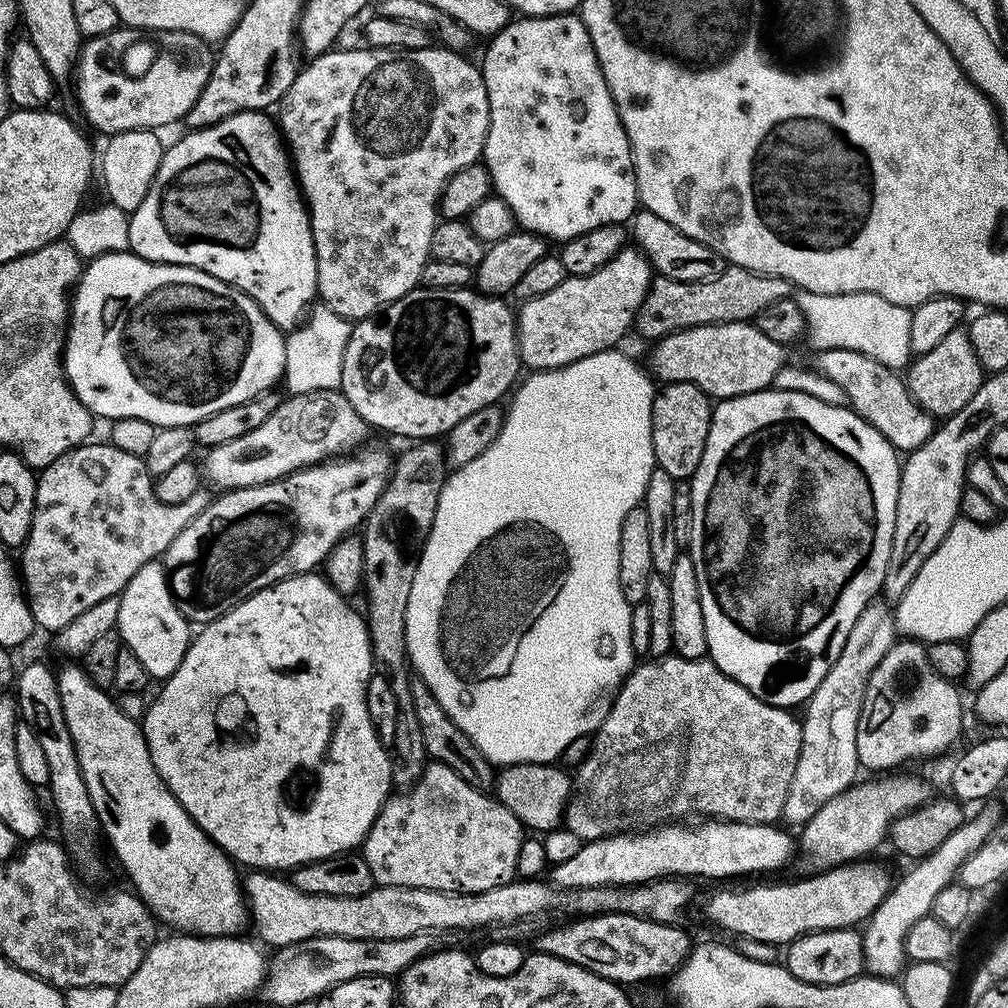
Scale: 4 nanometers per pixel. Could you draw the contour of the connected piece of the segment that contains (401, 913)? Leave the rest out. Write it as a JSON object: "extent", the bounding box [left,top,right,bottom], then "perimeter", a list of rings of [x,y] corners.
{"extent":[242,870,692,950],"perimeter":[[[252,870],[243,877],[242,887],[250,913],[250,924],[254,929],[255,935],[259,937],[265,945],[273,944],[273,949],[279,950],[288,948],[291,944],[300,944],[304,940],[310,940],[315,936],[341,936],[342,938],[386,938],[387,940],[405,940],[410,938],[410,934],[418,934],[419,932],[462,932],[471,934],[475,928],[492,928],[503,926],[505,924],[514,924],[517,920],[531,920],[533,918],[543,917],[543,912],[548,912],[551,908],[569,908],[574,914],[599,914],[601,912],[629,912],[632,916],[643,916],[645,920],[657,920],[663,924],[670,924],[679,921],[679,916],[683,914],[684,907],[692,900],[691,883],[685,882],[680,878],[665,878],[660,881],[653,881],[651,884],[637,886],[605,886],[603,888],[577,888],[575,890],[561,890],[551,883],[545,882],[540,878],[517,878],[511,884],[503,884],[502,886],[494,886],[490,890],[482,890],[481,892],[443,892],[442,890],[426,890],[425,888],[411,888],[410,886],[377,886],[371,888],[366,894],[362,894],[358,898],[330,898],[329,896],[319,896],[318,894],[302,894],[302,890],[298,890],[287,879],[284,880],[283,875],[273,874],[268,870]]]}

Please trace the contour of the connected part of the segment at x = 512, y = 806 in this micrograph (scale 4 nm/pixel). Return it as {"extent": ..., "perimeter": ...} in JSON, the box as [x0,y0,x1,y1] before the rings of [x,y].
{"extent":[494,764,574,834],"perimeter":[[[505,764],[495,773],[494,795],[514,818],[518,818],[525,829],[536,834],[552,832],[561,827],[568,799],[574,794],[574,780],[562,769],[551,764]]]}

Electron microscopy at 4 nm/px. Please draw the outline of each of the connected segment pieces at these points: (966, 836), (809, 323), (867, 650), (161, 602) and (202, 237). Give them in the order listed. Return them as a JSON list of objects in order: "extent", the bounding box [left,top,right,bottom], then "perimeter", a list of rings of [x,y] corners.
[{"extent":[862,812,997,978],"perimeter":[[[980,812],[977,816],[969,815],[962,826],[958,826],[958,830],[954,830],[954,834],[950,834],[950,838],[946,838],[946,842],[942,842],[942,846],[938,846],[938,850],[934,850],[929,856],[923,856],[920,860],[915,861],[911,865],[912,869],[891,885],[888,896],[874,909],[872,916],[869,916],[862,928],[864,938],[864,966],[867,975],[885,978],[896,978],[903,973],[906,967],[906,934],[910,932],[910,926],[914,926],[914,922],[918,922],[922,918],[930,915],[934,906],[934,897],[941,890],[946,890],[946,886],[953,883],[953,880],[959,875],[960,867],[966,862],[966,858],[970,858],[970,854],[974,854],[974,850],[978,850],[978,846],[982,846],[982,842],[986,842],[986,838],[990,838],[990,834],[996,829],[997,817],[992,817],[988,812]]]},{"extent":[794,289,912,371],"perimeter":[[[799,289],[794,296],[805,320],[806,341],[813,351],[850,349],[874,358],[892,371],[905,369],[912,358],[910,344],[911,309],[898,306],[869,292],[841,292],[822,295]]]},{"extent":[781,601,898,827],"perimeter":[[[872,601],[858,616],[842,653],[832,663],[826,677],[819,683],[818,690],[805,705],[806,714],[801,721],[803,744],[781,816],[783,823],[789,827],[803,827],[830,798],[850,788],[859,777],[860,765],[854,744],[866,686],[870,674],[898,638],[895,617],[887,606],[885,601]]]},{"extent":[114,562,190,681],"perimeter":[[[153,562],[142,566],[142,570],[138,570],[138,574],[134,574],[134,578],[130,578],[130,582],[120,593],[118,603],[120,605],[116,608],[114,628],[120,634],[123,647],[131,650],[138,658],[138,662],[142,662],[142,666],[146,666],[148,675],[153,681],[167,680],[174,674],[174,670],[178,670],[178,666],[188,649],[190,622],[180,613],[176,600],[172,597],[172,590],[168,586],[168,573],[164,571],[163,563]]]},{"extent":[129,112,317,330],"perimeter":[[[236,112],[209,128],[200,128],[189,136],[181,138],[177,144],[169,143],[164,150],[164,157],[158,166],[158,174],[146,194],[142,198],[142,206],[130,213],[129,217],[129,249],[134,256],[141,256],[155,264],[181,264],[202,270],[214,278],[227,284],[233,284],[242,290],[261,308],[264,313],[281,330],[291,330],[305,319],[310,305],[317,299],[316,294],[316,251],[312,237],[312,222],[308,218],[308,206],[301,193],[300,185],[294,175],[285,141],[277,121],[260,112]]]}]

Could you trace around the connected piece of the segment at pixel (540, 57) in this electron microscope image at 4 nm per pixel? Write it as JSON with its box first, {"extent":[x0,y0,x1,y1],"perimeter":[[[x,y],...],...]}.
{"extent":[482,14,638,242],"perimeter":[[[576,14],[524,16],[516,19],[509,22],[497,36],[491,37],[487,41],[488,49],[484,52],[484,64],[482,63],[486,94],[490,102],[490,126],[484,143],[482,163],[488,168],[495,195],[504,200],[506,206],[515,216],[515,223],[523,231],[532,232],[548,242],[573,240],[578,238],[578,234],[598,230],[598,226],[627,225],[638,211],[636,171],[632,165],[632,147],[628,141],[626,130],[622,126],[622,118],[618,114],[614,98],[610,94],[610,86],[606,86],[606,78],[602,74],[598,54],[594,54],[594,42],[590,42],[590,34],[586,30],[586,26]]]}

